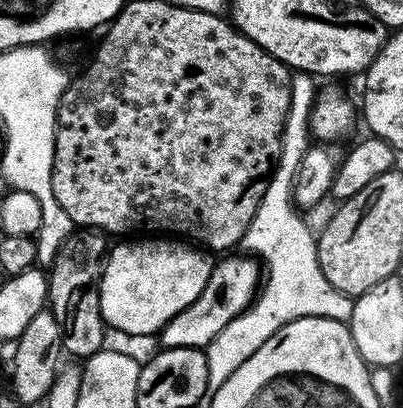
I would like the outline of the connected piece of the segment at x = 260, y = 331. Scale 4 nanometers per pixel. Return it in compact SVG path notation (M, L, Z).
M283 140L282 151L273 171L267 180L266 191L261 203L242 238L241 246L251 256L264 264L264 286L246 310L242 311L205 348L208 361L208 381L210 387L219 387L240 367L244 365L268 337L272 337L286 323L304 317L324 317L325 319L349 320L354 299L340 293L324 277L318 260L318 244L315 232L310 232L308 224L302 220L303 212L298 210L292 200L292 187L300 161L311 147L308 141Z

